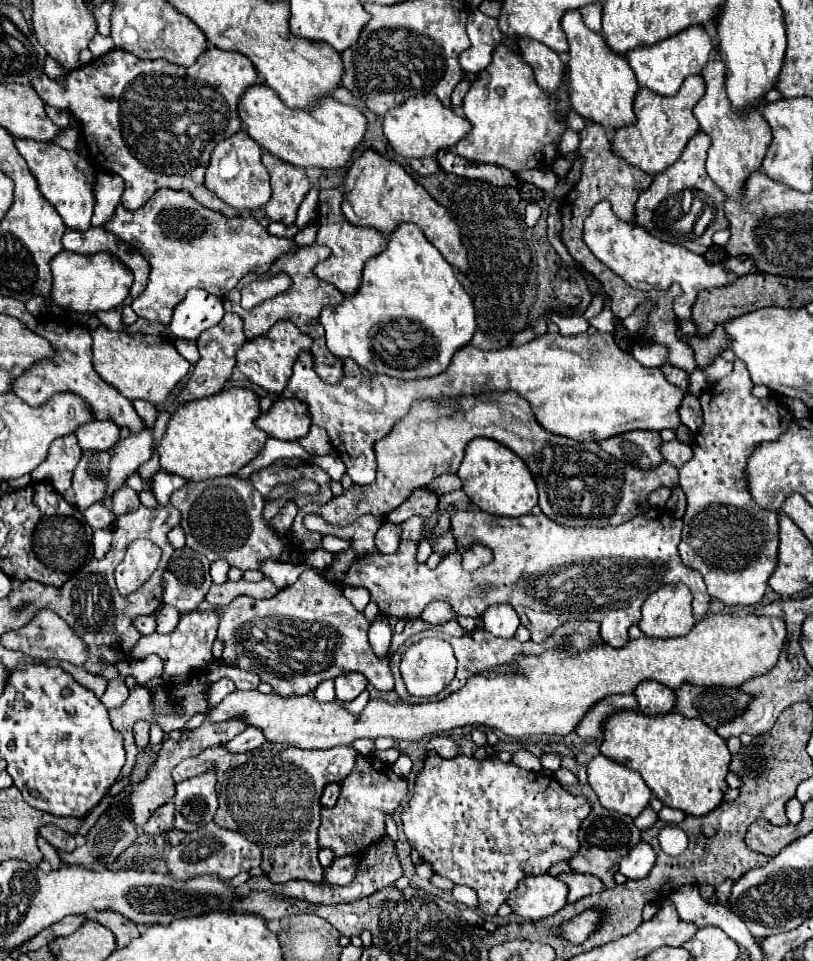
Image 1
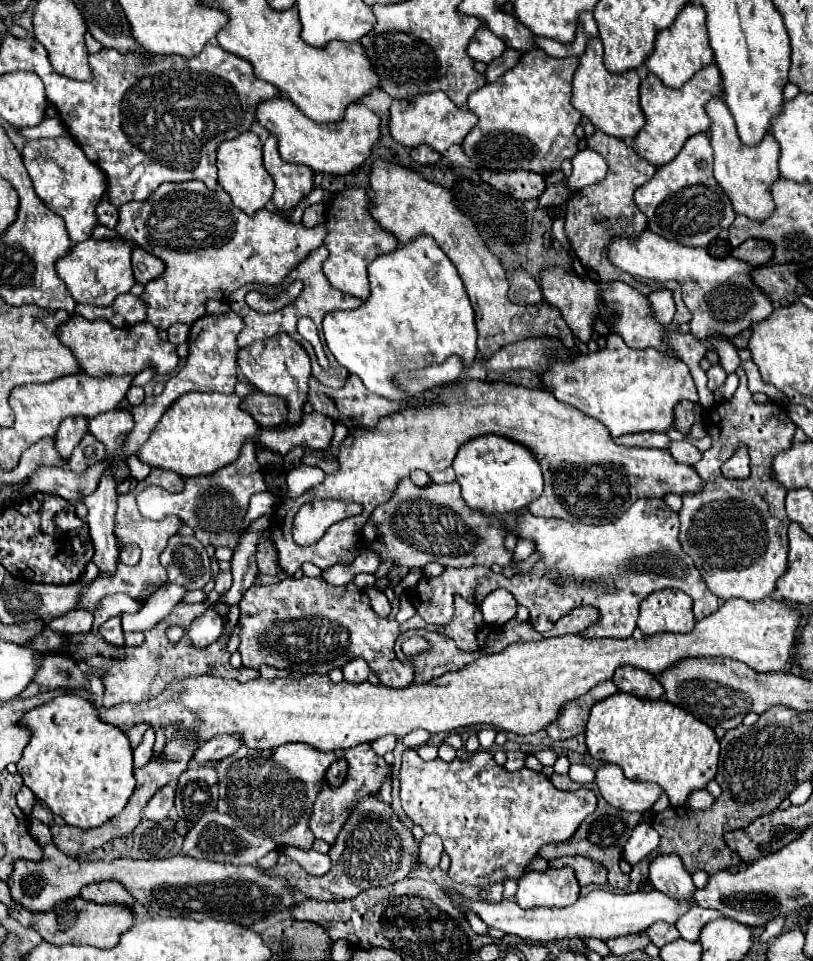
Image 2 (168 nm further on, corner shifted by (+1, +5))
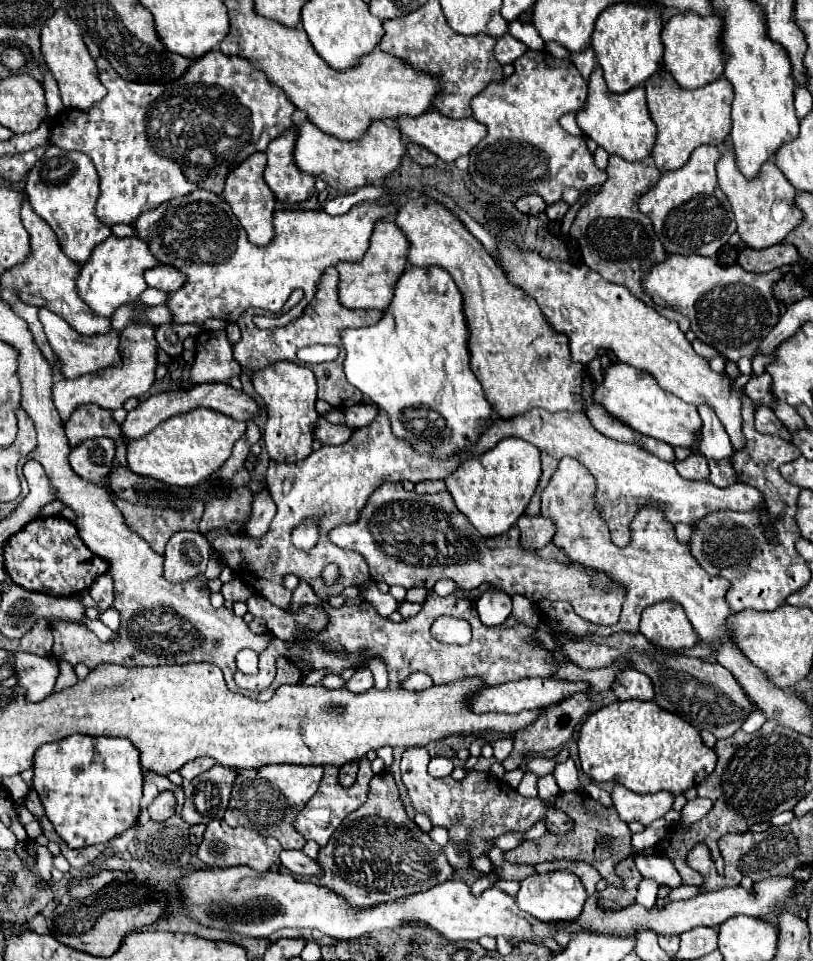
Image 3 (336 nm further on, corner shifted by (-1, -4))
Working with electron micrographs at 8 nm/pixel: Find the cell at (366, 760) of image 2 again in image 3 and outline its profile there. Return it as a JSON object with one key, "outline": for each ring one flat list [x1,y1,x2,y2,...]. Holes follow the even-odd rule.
{"outline":[[365,757,359,763,359,773,357,773,357,781,351,787,341,787,337,781,338,769,333,765,324,766,324,775,319,785,319,791,309,799,309,803,305,805,305,809,299,813,297,821,295,821,295,829,305,837,305,839,313,839,317,841,321,847,325,847,325,843,329,841,329,837,333,835,333,831,339,827,339,823,351,813,355,811,359,805,365,803,367,799,367,791,369,791,369,781,373,779,373,769,371,769,371,761]]}

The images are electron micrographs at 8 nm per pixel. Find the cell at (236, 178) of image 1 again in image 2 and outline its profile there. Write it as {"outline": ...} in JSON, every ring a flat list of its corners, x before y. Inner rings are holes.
{"outline":[[247,132,235,140,223,142,217,150,217,168,219,168,219,184,231,196,233,204,241,208,245,214,255,214,257,210,265,208,265,204,273,196,273,178,261,164,261,140,257,134]]}

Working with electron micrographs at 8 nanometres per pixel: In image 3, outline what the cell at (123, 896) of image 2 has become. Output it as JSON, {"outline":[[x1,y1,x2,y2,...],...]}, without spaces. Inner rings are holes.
{"outline":[[103,869,99,875,93,875,93,877,81,881,79,885,71,885,71,887,69,887,69,893,71,893,71,897,75,897,75,899,85,899,85,897,89,897,89,895,93,895,93,893,99,893,103,887,107,887,107,885,109,885,111,881,115,881,115,879,117,879,117,873,115,873,115,871]]}

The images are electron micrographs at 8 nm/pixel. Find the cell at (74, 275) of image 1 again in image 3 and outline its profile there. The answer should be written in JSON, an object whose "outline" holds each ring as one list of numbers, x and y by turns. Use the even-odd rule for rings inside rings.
{"outline":[[109,237,101,245,97,245,91,253,91,257,83,263,75,285,79,291,79,297,89,305,89,309,101,317,111,317,113,311,119,305,133,303,139,299,141,291,147,289,147,283,143,279,143,271,157,265,157,259,151,255,145,241,137,237]]}

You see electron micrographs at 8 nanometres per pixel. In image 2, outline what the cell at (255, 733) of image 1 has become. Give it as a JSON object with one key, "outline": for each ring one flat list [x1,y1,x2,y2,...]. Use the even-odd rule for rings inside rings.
{"outline":[[227,734,215,736,213,740,201,744,195,750,193,762,197,766,203,766,207,760,221,760,225,756,231,756,239,746,241,746,241,738,237,734,233,734,233,736,227,736]]}

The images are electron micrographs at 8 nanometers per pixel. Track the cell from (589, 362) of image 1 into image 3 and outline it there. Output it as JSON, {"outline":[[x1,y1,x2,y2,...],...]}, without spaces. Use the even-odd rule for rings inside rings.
{"outline":[[611,363,605,369,603,381,593,389,593,403,605,407,613,419,625,423,633,431,665,441,673,447,689,447,693,443,695,431,701,427,701,417,695,405,689,405,679,397,663,391,647,373,637,373,625,363]]}

